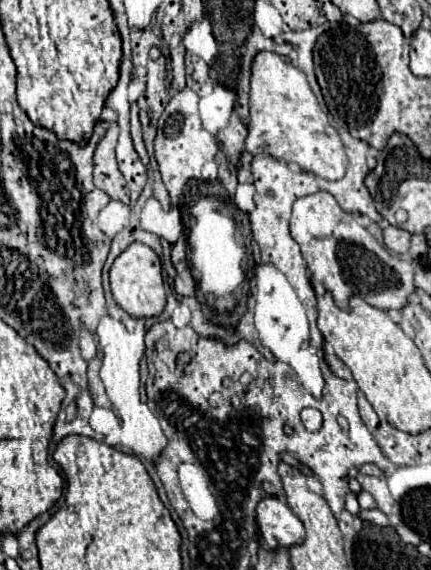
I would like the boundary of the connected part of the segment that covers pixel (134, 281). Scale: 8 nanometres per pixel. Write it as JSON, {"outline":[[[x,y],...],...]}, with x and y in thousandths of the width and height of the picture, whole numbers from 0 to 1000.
{"outline":[[[306,426],[283,440],[255,472],[255,504],[269,532],[306,556],[357,556],[371,553],[385,535],[385,511],[376,493],[376,465],[367,447],[334,426]]]}

